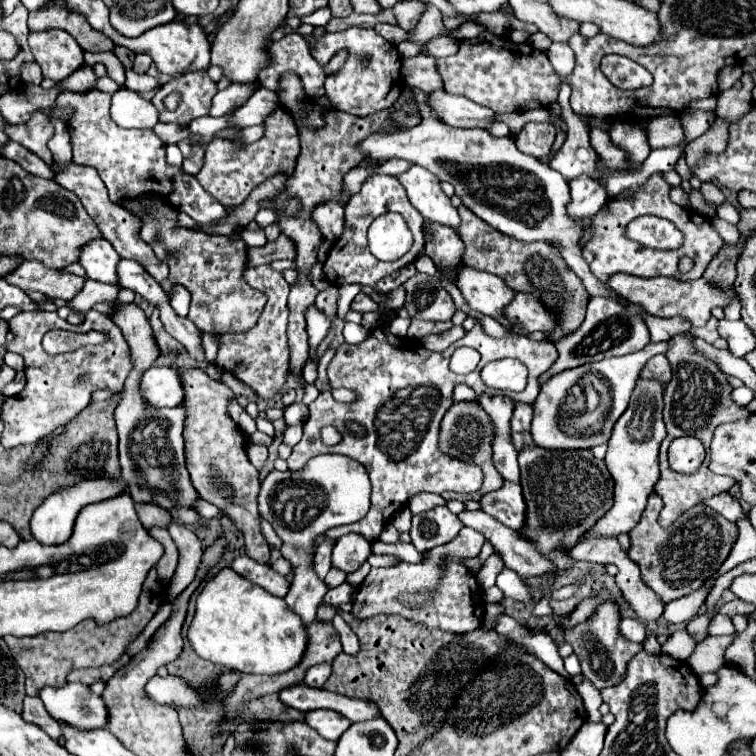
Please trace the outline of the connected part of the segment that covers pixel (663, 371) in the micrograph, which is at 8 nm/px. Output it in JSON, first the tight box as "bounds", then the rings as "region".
{"bounds":[640,354,670,384],"region":[[[660,354],[660,356],[650,358],[650,360],[644,364],[640,376],[642,376],[642,378],[656,378],[656,380],[668,384],[668,382],[670,382],[670,364],[668,364],[666,356]]]}

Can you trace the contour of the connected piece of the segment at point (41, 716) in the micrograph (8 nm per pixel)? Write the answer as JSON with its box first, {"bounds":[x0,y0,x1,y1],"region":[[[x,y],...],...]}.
{"bounds":[22,696,60,740],"region":[[[30,696],[24,698],[22,718],[26,722],[32,722],[32,724],[40,726],[48,736],[52,736],[54,740],[58,740],[58,736],[60,736],[60,724],[56,724],[56,720],[48,716],[48,712],[46,712],[46,708],[44,708],[44,704],[42,704],[40,698],[30,698]]]}

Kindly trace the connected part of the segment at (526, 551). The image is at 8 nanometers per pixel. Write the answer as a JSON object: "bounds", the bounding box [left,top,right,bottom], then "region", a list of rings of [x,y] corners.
{"bounds":[458,512,556,580],"region":[[[462,512],[458,518],[464,526],[482,532],[484,538],[504,558],[504,564],[514,570],[522,580],[544,576],[556,570],[554,564],[546,560],[546,556],[540,556],[532,540],[526,540],[526,536],[518,536],[516,530],[506,528],[502,522],[486,516],[486,512]]]}

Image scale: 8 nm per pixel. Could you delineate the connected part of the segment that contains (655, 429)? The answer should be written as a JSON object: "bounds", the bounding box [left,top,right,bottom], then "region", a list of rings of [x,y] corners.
{"bounds":[582,378,666,536],"region":[[[638,378],[638,384],[632,392],[628,410],[618,418],[614,424],[614,432],[608,440],[608,452],[606,452],[606,466],[608,472],[614,478],[614,506],[582,536],[620,536],[624,532],[630,532],[638,518],[642,516],[642,510],[646,508],[646,500],[654,490],[654,484],[658,482],[658,448],[660,442],[666,436],[666,428],[662,422],[662,408],[664,408],[664,384],[658,384],[656,380],[642,380]]]}

